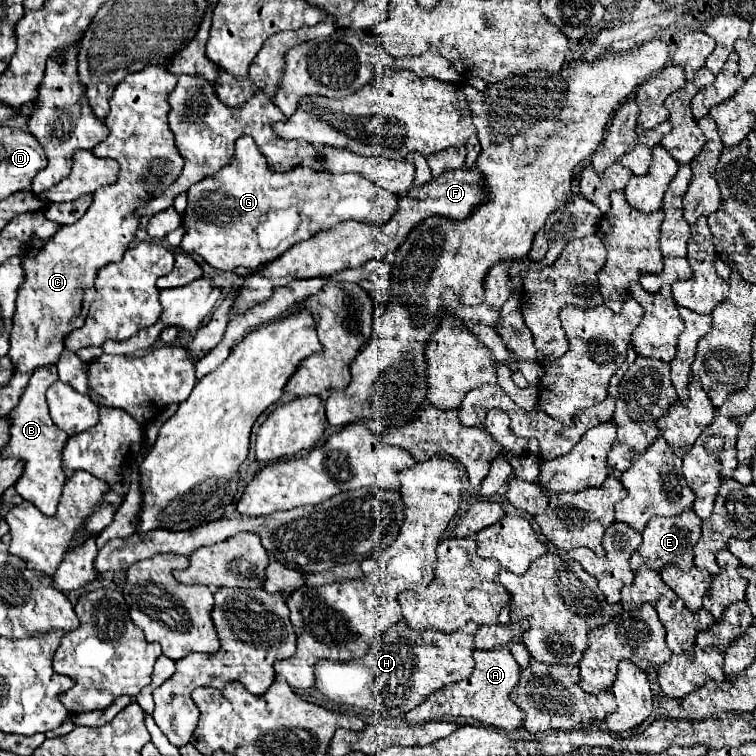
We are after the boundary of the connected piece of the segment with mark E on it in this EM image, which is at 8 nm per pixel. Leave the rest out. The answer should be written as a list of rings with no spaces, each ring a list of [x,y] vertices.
[[[693,509],[675,515],[675,517],[655,517],[649,521],[647,529],[643,531],[643,543],[631,557],[631,569],[637,571],[639,567],[649,567],[653,571],[661,571],[665,565],[675,565],[679,569],[693,567],[693,547],[701,535],[701,519],[695,515]]]

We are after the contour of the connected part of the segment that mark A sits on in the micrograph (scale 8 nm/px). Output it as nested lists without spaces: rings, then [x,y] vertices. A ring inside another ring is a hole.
[[[499,647],[493,651],[475,651],[473,659],[475,659],[475,671],[467,679],[431,693],[425,703],[421,703],[417,709],[407,713],[407,721],[423,723],[423,721],[443,721],[445,717],[453,717],[453,719],[469,717],[469,719],[481,721],[485,725],[499,727],[507,733],[519,729],[523,725],[525,713],[509,697],[511,691],[519,683],[521,669],[519,669],[517,661],[513,659],[513,655],[509,653],[507,647]]]

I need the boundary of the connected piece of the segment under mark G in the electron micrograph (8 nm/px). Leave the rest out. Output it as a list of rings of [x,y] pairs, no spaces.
[[[239,137],[235,157],[215,175],[187,191],[187,233],[181,241],[185,253],[203,257],[219,271],[239,267],[259,269],[289,247],[325,231],[341,221],[387,223],[397,209],[393,193],[357,173],[315,173],[295,167],[289,173],[269,171],[265,157],[251,137]]]

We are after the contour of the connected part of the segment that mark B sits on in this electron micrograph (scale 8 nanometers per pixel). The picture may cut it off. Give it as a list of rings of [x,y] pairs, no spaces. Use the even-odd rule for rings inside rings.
[[[55,365],[35,369],[35,373],[31,375],[31,379],[21,395],[19,405],[9,415],[11,417],[11,441],[1,451],[3,457],[17,457],[17,459],[25,461],[25,471],[23,471],[21,479],[17,481],[15,489],[25,501],[35,503],[35,507],[47,517],[55,515],[63,483],[67,481],[67,475],[61,467],[61,455],[63,455],[63,447],[69,437],[53,423],[53,419],[49,417],[47,401],[45,401],[45,391],[55,381],[57,381]]]

